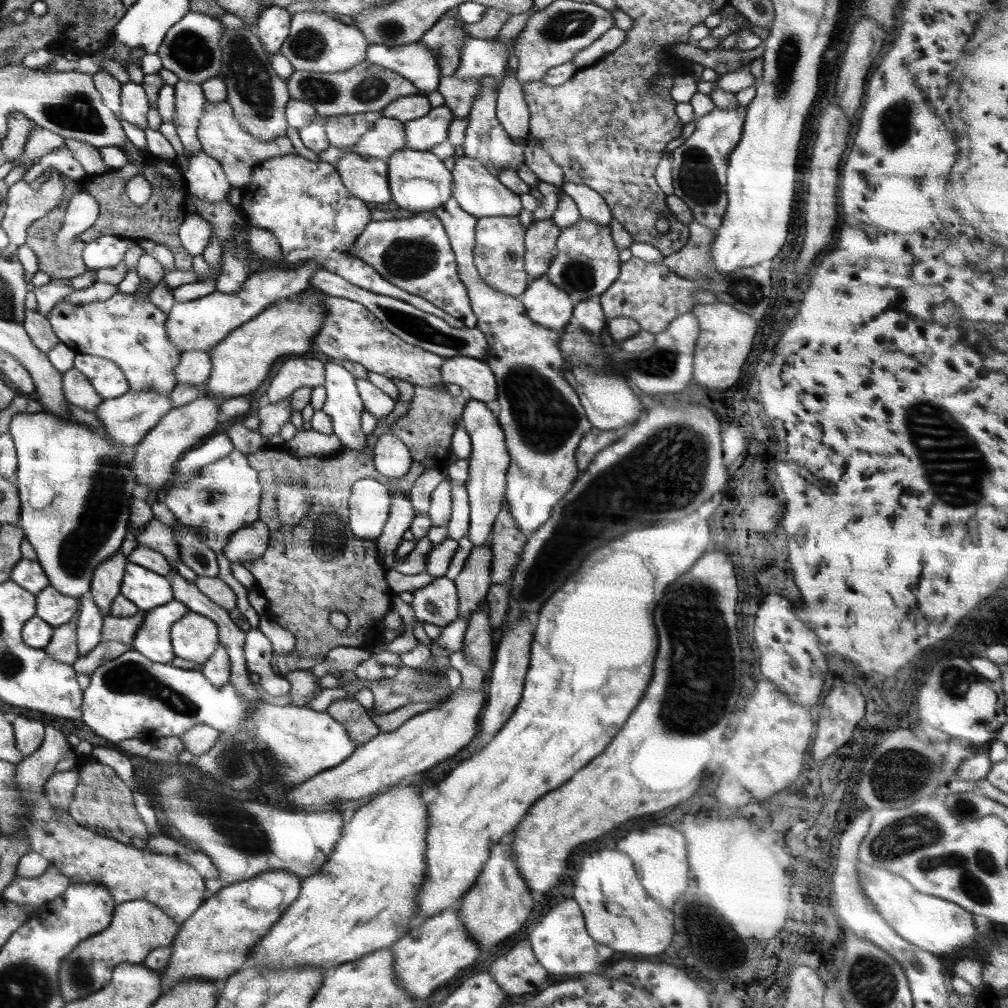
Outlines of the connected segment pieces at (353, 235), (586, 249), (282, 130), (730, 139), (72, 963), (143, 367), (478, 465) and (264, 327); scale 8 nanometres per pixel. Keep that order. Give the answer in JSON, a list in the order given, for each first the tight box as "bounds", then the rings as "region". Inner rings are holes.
[{"bounds":[239,155,464,328],"region":[[[284,155],[275,157],[258,164],[258,167],[252,174],[252,182],[246,187],[240,189],[242,202],[239,204],[241,213],[246,219],[249,226],[268,229],[278,239],[282,257],[288,264],[302,264],[308,260],[319,262],[325,270],[338,274],[347,282],[355,286],[374,291],[376,294],[384,294],[392,298],[407,302],[424,312],[433,314],[434,316],[443,318],[450,326],[454,328],[462,328],[464,323],[454,316],[450,316],[441,308],[434,306],[432,302],[418,296],[410,294],[406,290],[402,290],[392,283],[382,278],[375,268],[366,264],[358,257],[351,255],[349,250],[356,242],[358,235],[366,228],[366,225],[372,221],[370,213],[372,213],[366,202],[355,198],[342,183],[338,172],[334,165],[326,162],[311,162],[310,160],[296,155]]]},{"bounds":[546,217,621,305],"region":[[[580,217],[572,226],[561,230],[555,244],[556,253],[550,261],[546,276],[552,285],[564,289],[573,305],[598,297],[618,279],[621,261],[614,244],[611,228]]]},{"bounds":[219,26,291,141],"region":[[[250,26],[244,29],[224,27],[220,41],[222,68],[219,77],[226,83],[226,101],[233,108],[234,116],[252,137],[262,141],[272,141],[287,137],[289,124],[284,114],[287,102],[291,99],[286,80],[280,78],[273,69],[270,54],[265,51],[263,42]]]},{"bounds":[671,86,756,230],"region":[[[749,86],[735,93],[737,107],[719,109],[704,114],[696,120],[696,129],[680,148],[671,153],[671,176],[674,194],[683,200],[693,214],[693,220],[717,230],[727,210],[727,169],[734,148],[740,143],[747,108],[753,101],[756,87]]]},{"bounds":[60,900,179,1002],"region":[[[134,900],[115,906],[112,922],[104,932],[92,935],[74,948],[74,954],[61,962],[60,986],[66,994],[66,1002],[84,998],[112,980],[113,970],[120,963],[139,964],[158,947],[172,944],[179,925],[164,911],[146,900]]]},{"bounds":[47,293,180,395],"region":[[[116,293],[106,300],[71,304],[64,299],[52,308],[47,318],[61,342],[77,355],[91,354],[95,357],[107,358],[117,363],[125,372],[129,381],[129,390],[136,392],[154,391],[161,395],[168,395],[177,386],[175,368],[178,366],[180,352],[173,347],[172,341],[167,337],[167,314],[162,312],[148,297],[136,299],[135,294]]]},{"bounds":[461,398,511,547],"region":[[[470,398],[461,416],[461,426],[469,432],[472,452],[469,456],[469,473],[465,484],[469,496],[470,526],[468,538],[474,547],[484,545],[493,524],[501,511],[501,502],[505,498],[506,473],[511,461],[505,434],[498,423],[496,408],[480,400]]]},{"bounds":[200,293,325,404],"region":[[[306,293],[295,299],[286,298],[276,302],[276,306],[264,309],[211,349],[213,367],[205,384],[200,386],[202,394],[222,404],[232,396],[255,391],[266,379],[267,371],[276,358],[302,355],[310,350],[325,318],[321,300],[314,293]]]}]

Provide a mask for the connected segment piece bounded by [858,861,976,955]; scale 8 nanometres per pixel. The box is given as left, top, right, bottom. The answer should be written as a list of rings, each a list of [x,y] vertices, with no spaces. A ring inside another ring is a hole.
[[[859,862],[858,878],[860,878],[863,893],[870,898],[870,902],[876,906],[882,918],[886,918],[886,922],[904,940],[935,955],[944,954],[944,952],[948,954],[953,950],[969,946],[976,940],[974,938],[976,926],[972,920],[972,914],[962,910],[959,904],[918,892],[899,874]]]

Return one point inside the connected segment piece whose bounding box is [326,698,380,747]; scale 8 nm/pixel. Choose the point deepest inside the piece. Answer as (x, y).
(360, 727)

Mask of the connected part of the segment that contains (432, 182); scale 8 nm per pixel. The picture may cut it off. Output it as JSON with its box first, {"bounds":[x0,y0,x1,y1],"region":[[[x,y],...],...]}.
{"bounds":[388,148,453,212],"region":[[[405,148],[388,160],[388,182],[391,201],[400,208],[420,212],[434,211],[452,198],[453,177],[448,170],[449,162],[442,162],[430,151]]]}

